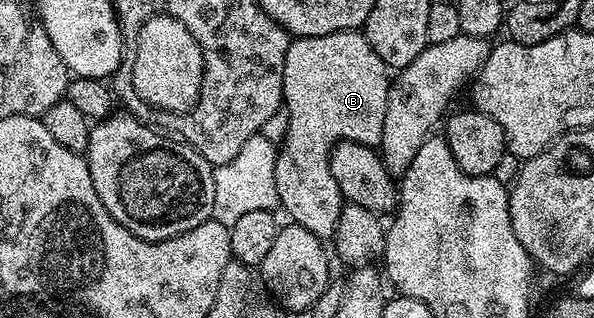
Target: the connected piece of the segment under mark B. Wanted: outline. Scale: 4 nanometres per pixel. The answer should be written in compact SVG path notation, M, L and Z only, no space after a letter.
M343 30L342 32L334 32L326 36L310 36L309 38L293 37L286 48L286 64L282 64L282 88L284 89L284 105L283 109L288 110L288 127L284 130L284 146L282 145L276 152L276 167L274 168L274 180L278 188L278 196L280 197L280 206L289 214L291 221L314 232L314 236L318 236L321 240L328 240L335 235L338 228L338 220L340 214L344 211L346 201L340 195L338 184L334 180L334 176L330 172L330 156L328 155L332 147L338 142L357 142L358 144L366 144L373 148L379 147L382 140L382 120L386 120L386 100L388 99L388 88L390 85L390 67L384 63L382 56L378 56L378 52L374 52L374 48L370 48L370 44L364 39L360 30Z

